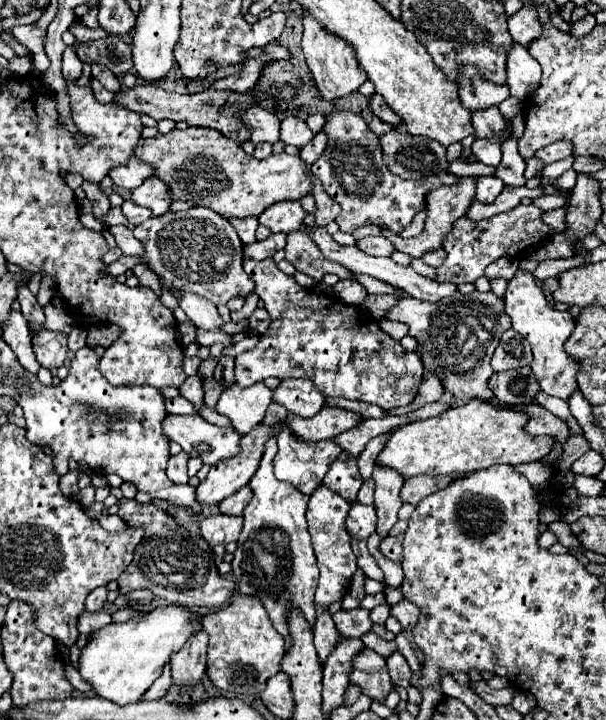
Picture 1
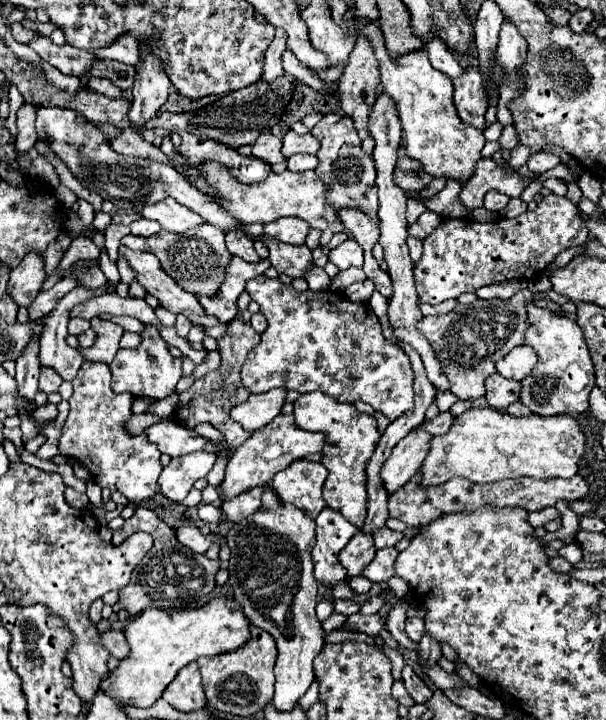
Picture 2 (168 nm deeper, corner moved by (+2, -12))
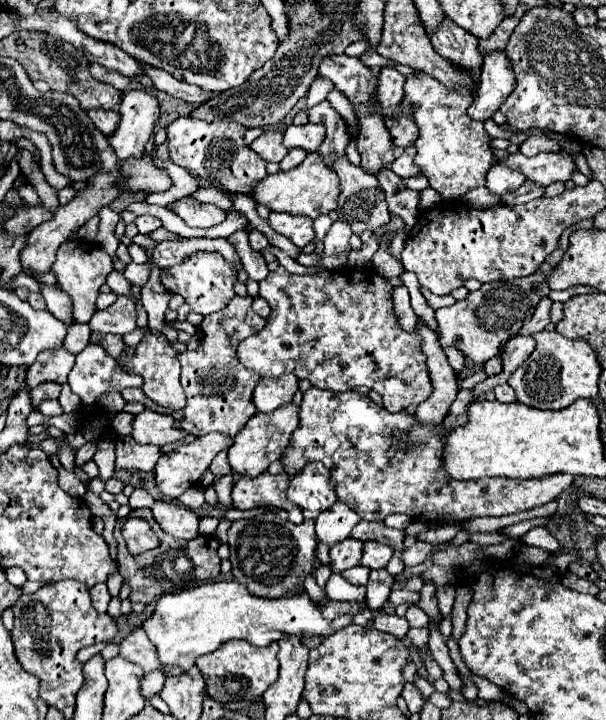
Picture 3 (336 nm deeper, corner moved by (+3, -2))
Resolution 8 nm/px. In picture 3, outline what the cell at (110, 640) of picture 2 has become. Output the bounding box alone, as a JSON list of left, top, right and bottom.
[120,628,160,672]

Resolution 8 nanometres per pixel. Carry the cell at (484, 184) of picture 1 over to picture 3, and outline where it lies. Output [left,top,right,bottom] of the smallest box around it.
[484,166,524,196]

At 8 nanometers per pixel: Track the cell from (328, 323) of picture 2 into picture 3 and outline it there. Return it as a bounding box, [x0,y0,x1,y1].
[238,266,432,412]

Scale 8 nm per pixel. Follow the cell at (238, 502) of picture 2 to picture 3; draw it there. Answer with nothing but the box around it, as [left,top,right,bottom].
[232,472,304,524]

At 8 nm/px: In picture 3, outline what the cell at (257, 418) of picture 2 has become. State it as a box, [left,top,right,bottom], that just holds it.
[252,374,298,412]

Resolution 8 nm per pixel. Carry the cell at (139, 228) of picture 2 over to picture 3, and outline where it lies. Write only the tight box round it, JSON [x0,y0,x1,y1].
[134,216,162,234]

